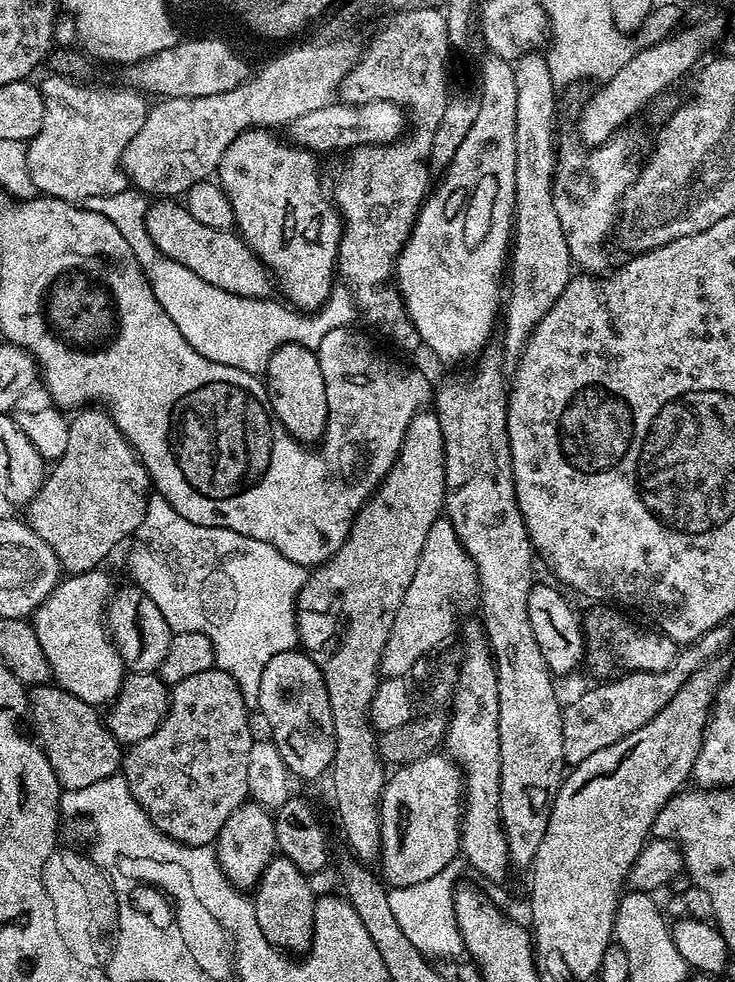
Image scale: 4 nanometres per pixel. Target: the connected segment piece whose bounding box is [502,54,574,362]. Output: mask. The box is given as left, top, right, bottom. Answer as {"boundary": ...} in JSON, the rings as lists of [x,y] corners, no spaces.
{"boundary":[[[527,54],[515,61],[514,83],[518,89],[518,123],[514,126],[514,186],[516,187],[516,215],[514,231],[510,241],[510,271],[506,276],[506,303],[502,308],[502,328],[504,324],[505,361],[520,359],[520,351],[530,338],[534,326],[558,302],[558,294],[566,290],[568,281],[574,275],[572,255],[566,246],[566,234],[562,234],[562,222],[554,211],[552,178],[556,173],[557,153],[552,152],[552,135],[556,132],[556,95],[558,89],[551,80],[550,68],[544,54]]]}

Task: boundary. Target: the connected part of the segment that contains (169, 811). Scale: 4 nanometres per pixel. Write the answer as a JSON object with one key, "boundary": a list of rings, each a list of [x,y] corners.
{"boundary":[[[213,666],[210,670],[202,670],[202,674],[194,674],[190,678],[185,678],[183,682],[171,685],[168,713],[162,726],[158,726],[158,730],[154,730],[154,734],[150,734],[150,738],[142,738],[142,742],[131,745],[122,756],[122,775],[126,786],[130,786],[130,794],[134,794],[138,806],[142,806],[142,810],[146,810],[150,822],[154,822],[154,826],[163,836],[169,836],[179,844],[188,844],[189,846],[211,845],[215,841],[216,835],[222,830],[222,826],[226,826],[226,818],[230,818],[230,814],[234,814],[234,810],[238,810],[238,806],[242,806],[249,799],[246,786],[246,761],[250,759],[250,746],[254,739],[254,733],[252,733],[251,726],[248,725],[248,716],[250,716],[250,709],[242,698],[242,690],[238,690],[238,682],[230,673],[223,672],[218,667]]]}

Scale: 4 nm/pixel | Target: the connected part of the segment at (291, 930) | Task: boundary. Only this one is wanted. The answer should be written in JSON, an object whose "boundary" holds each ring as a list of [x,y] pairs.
{"boundary":[[[279,854],[274,856],[253,891],[252,901],[258,926],[272,945],[292,954],[307,951],[312,944],[317,897],[311,890],[309,877],[304,872],[298,870],[286,857]]]}

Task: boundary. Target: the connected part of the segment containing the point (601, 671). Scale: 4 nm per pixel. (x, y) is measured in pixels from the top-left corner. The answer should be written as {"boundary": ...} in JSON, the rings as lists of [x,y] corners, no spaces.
{"boundary":[[[619,611],[600,612],[586,620],[586,664],[589,664],[600,678],[607,677],[617,664],[620,670],[630,672],[661,672],[676,661],[678,645],[669,636],[659,630],[647,632],[644,628],[635,628]]]}

